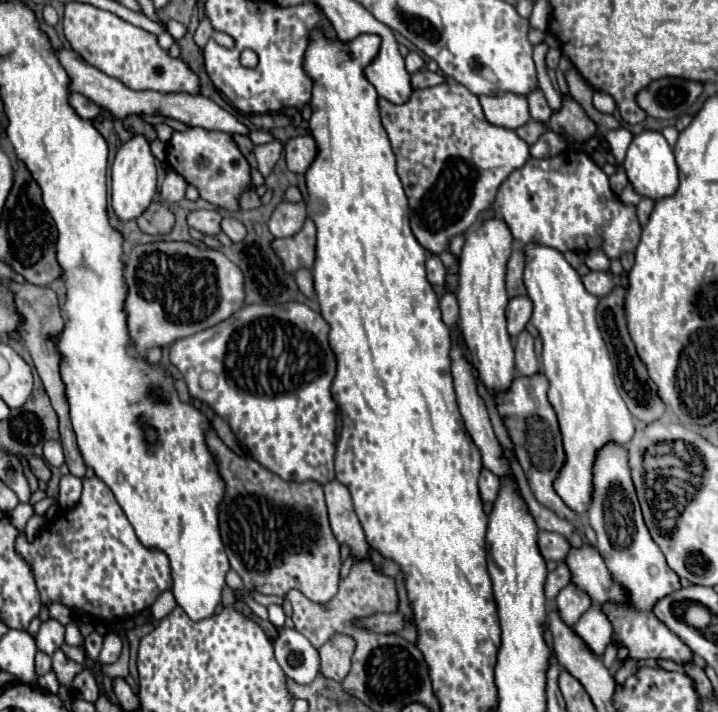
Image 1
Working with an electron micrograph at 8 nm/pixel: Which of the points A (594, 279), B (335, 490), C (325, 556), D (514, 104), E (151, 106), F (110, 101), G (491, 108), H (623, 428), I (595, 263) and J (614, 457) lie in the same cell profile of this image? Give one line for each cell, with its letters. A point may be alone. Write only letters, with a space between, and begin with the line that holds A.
A
B
C
D G
E F
H
I
J

